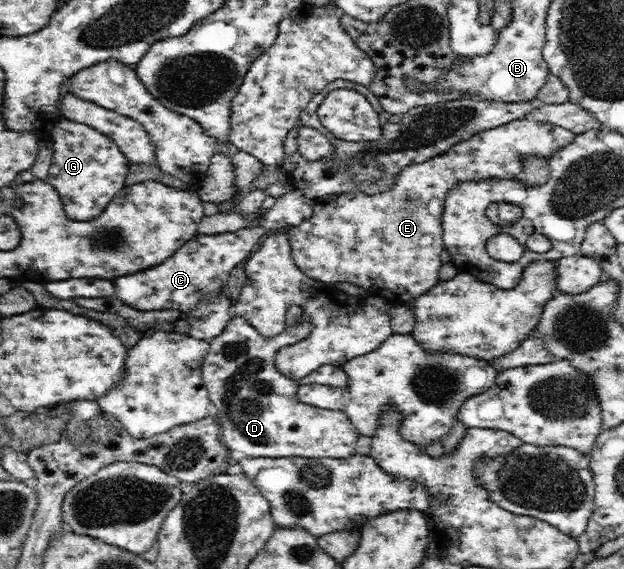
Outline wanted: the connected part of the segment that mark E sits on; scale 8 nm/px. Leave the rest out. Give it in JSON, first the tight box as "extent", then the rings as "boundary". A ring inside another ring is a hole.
{"extent":[282,117,575,305],"boundary":[[[525,117],[524,119],[513,120],[504,123],[496,128],[478,132],[474,136],[470,137],[468,140],[462,141],[457,145],[454,145],[450,150],[446,151],[440,156],[434,157],[433,159],[426,160],[422,164],[413,163],[406,169],[400,172],[398,180],[394,186],[390,187],[388,190],[383,190],[381,193],[376,193],[373,195],[368,195],[364,192],[354,191],[349,193],[332,193],[323,197],[317,197],[314,199],[314,208],[312,208],[312,216],[308,220],[303,220],[298,226],[288,226],[282,231],[288,235],[288,240],[290,241],[290,247],[292,247],[292,259],[296,266],[314,280],[326,284],[334,284],[338,282],[349,282],[350,284],[364,288],[367,292],[371,294],[379,294],[380,297],[384,297],[390,305],[406,305],[410,299],[419,297],[426,291],[429,291],[435,284],[438,284],[440,274],[440,266],[442,266],[442,260],[440,259],[440,254],[444,250],[444,243],[442,243],[442,212],[444,212],[444,200],[450,190],[456,186],[458,183],[468,183],[471,181],[482,181],[490,178],[496,179],[512,179],[515,180],[523,174],[523,162],[528,158],[528,156],[537,156],[538,158],[547,158],[554,154],[554,150],[562,150],[564,146],[570,144],[574,140],[575,134],[561,126],[556,126],[555,124],[550,124],[547,122],[538,122],[532,118]]]}

